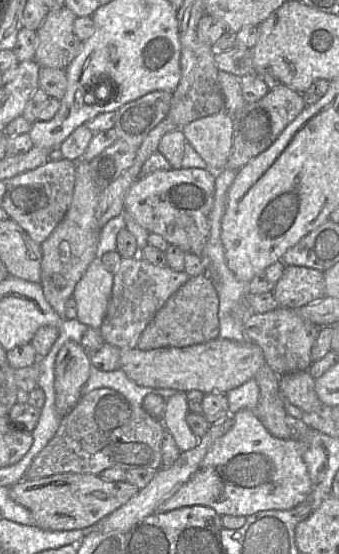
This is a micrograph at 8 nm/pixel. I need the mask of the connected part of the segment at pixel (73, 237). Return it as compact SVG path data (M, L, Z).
M78 160L73 196L68 211L50 236L41 243L42 261L39 283L46 300L62 319L66 319L67 300L73 296L76 284L95 259L102 230L97 219L99 195L100 191L91 176L90 162Z

